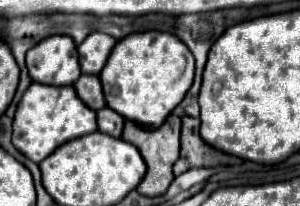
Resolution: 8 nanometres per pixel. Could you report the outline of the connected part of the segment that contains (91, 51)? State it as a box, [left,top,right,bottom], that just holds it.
[78,33,116,75]

